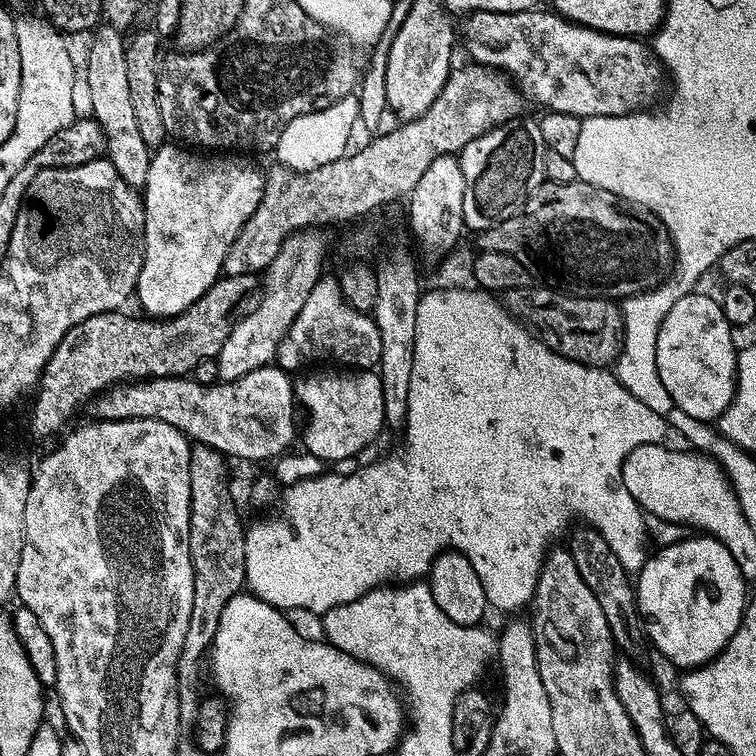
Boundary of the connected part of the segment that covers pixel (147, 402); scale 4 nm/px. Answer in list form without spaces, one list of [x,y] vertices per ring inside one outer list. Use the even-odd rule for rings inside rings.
[[[279,366],[254,370],[254,374],[246,374],[233,384],[220,382],[213,387],[204,387],[192,378],[125,382],[95,397],[91,408],[100,422],[160,420],[174,426],[189,441],[206,444],[233,461],[276,462],[291,453],[292,443],[298,440],[296,385]]]

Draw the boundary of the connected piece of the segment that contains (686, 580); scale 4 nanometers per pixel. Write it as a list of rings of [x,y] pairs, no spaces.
[[[696,534],[693,540],[680,540],[649,559],[648,565],[638,573],[636,596],[640,600],[640,615],[646,621],[651,647],[656,648],[672,664],[683,670],[695,670],[711,664],[724,647],[738,634],[748,610],[749,581],[745,580],[734,554],[721,542],[707,534]]]

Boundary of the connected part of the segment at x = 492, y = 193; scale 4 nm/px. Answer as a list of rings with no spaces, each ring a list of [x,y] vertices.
[[[528,119],[506,122],[482,134],[482,138],[474,138],[474,142],[459,153],[462,178],[466,178],[465,229],[472,231],[473,228],[476,234],[488,232],[494,226],[514,218],[549,179],[550,153],[544,145],[540,120]]]

